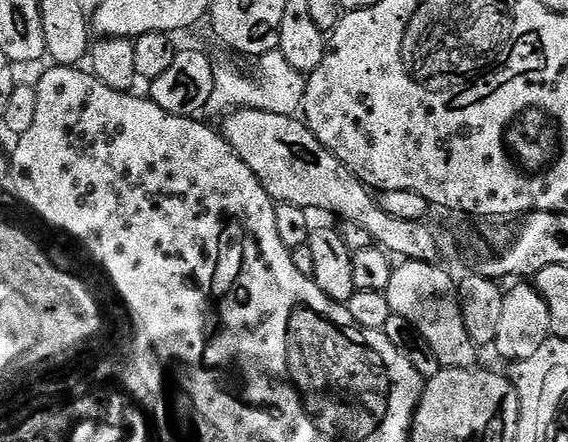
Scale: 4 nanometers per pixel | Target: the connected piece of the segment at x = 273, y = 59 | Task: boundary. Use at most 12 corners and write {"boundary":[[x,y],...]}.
{"boundary":[[279,49],[255,74],[216,61],[206,113],[294,115],[305,75]]}

